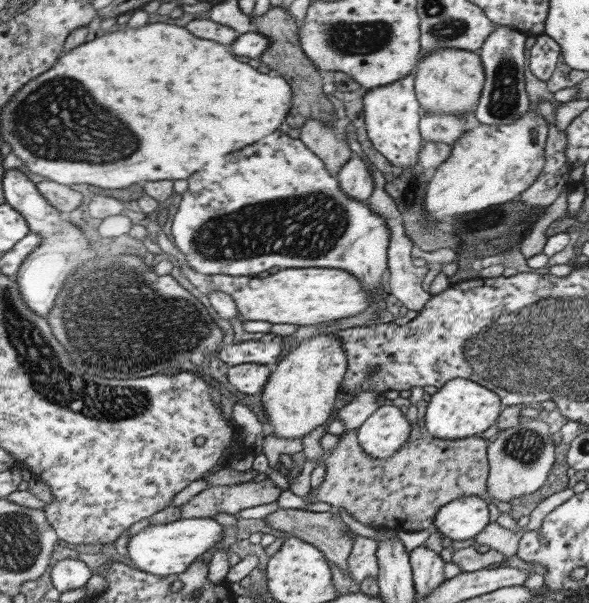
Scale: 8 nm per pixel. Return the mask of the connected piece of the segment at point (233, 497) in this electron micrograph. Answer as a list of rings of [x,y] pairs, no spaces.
[[[266,478],[259,482],[246,481],[230,486],[211,486],[194,494],[190,500],[184,502],[180,508],[180,519],[186,518],[211,518],[218,512],[224,514],[233,514],[236,516],[239,510],[250,508],[250,506],[260,506],[260,504],[268,504],[278,498],[282,489],[276,487],[270,479]]]

